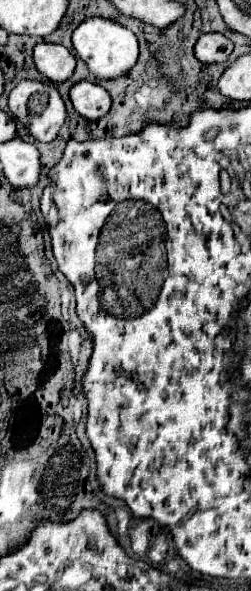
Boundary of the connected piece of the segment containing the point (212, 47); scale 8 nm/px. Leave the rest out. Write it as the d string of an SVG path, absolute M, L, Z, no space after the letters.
M217 32L203 34L195 44L195 56L203 64L225 62L231 52L233 52L233 42Z

